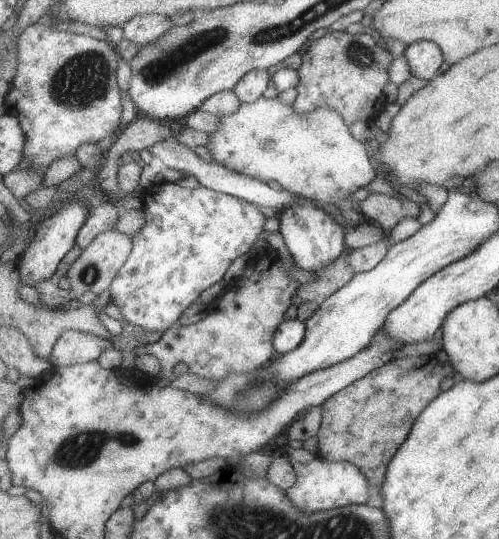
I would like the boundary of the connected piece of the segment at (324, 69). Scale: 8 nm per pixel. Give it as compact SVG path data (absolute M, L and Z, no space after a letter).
M347 29L341 32L328 32L311 43L302 55L303 63L299 68L301 79L298 99L293 105L300 113L311 112L319 107L328 106L342 114L348 125L359 121L372 123L385 104L384 86L391 82L390 68L397 58L377 44L375 34L370 30Z

